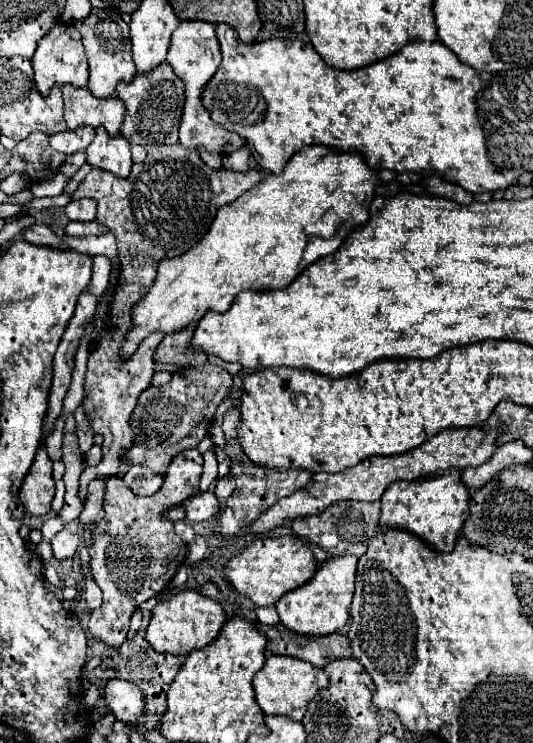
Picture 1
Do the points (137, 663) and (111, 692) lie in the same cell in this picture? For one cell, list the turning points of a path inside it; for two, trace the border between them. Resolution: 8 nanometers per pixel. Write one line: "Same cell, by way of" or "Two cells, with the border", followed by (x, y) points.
Two cells, with the border (103, 684), (112, 679), (126, 680), (136, 684), (141, 689), (141, 692), (144, 692), (145, 712), (152, 715), (160, 715), (160, 717)

